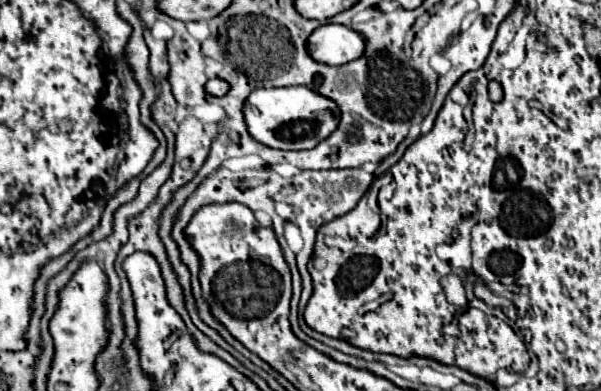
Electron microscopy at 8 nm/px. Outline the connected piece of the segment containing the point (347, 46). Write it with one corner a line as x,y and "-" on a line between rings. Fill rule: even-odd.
325,24
317,28
309,40
309,54
323,64
343,66
351,60
363,56
367,46
367,38
361,32
355,32
343,24

